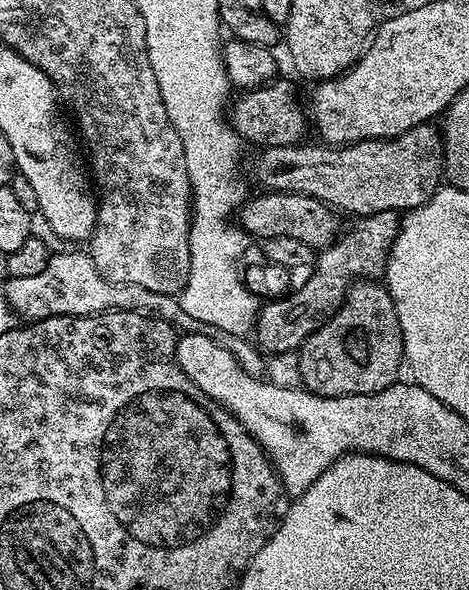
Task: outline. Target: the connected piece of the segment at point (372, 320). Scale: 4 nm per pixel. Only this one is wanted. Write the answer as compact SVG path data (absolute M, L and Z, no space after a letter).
M358 280L349 287L341 307L301 345L297 354L304 389L320 398L383 392L398 381L405 349L399 316L386 287L377 280Z

